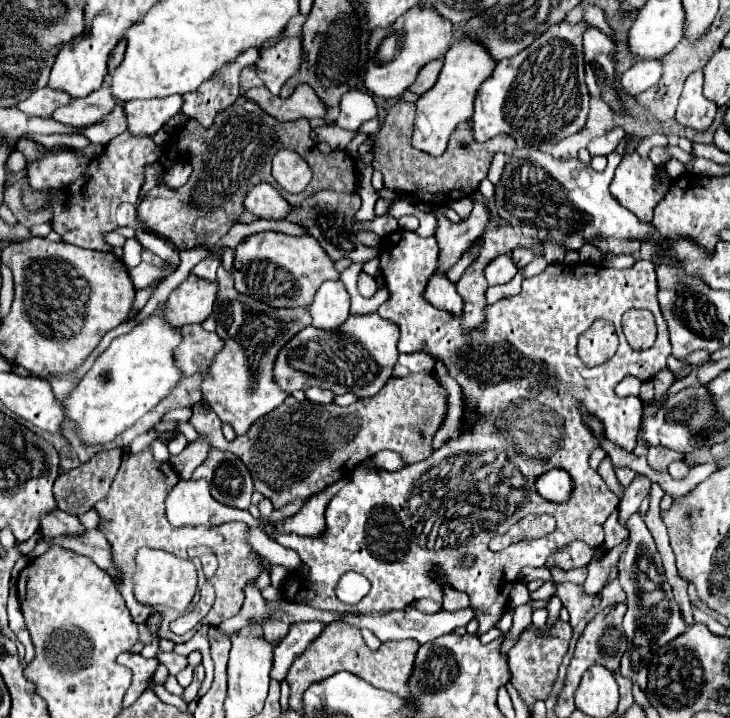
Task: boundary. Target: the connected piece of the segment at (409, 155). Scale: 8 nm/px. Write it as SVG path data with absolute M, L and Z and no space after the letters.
M398 100L388 110L388 114L386 114L382 126L380 126L376 144L374 144L372 166L384 174L384 186L388 190L408 192L410 196L414 196L418 200L422 198L422 202L428 202L430 206L452 204L454 200L472 196L476 192L480 180L486 178L494 152L498 152L498 150L514 152L514 148L516 148L514 140L506 134L494 136L490 142L478 144L472 138L470 122L462 122L452 132L446 152L442 156L434 158L434 156L428 156L426 152L418 152L418 150L410 148L408 138L410 138L412 126L414 126L414 116L416 116L414 102L400 102Z

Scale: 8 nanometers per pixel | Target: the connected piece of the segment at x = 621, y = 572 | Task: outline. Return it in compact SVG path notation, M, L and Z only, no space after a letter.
M638 514L630 516L626 520L626 528L630 532L630 542L618 560L618 580L622 590L626 592L628 610L624 616L624 632L628 636L628 648L622 656L620 674L642 684L642 690L646 690L650 660L662 644L668 644L686 630L686 622L680 614L678 604L674 602L672 588L664 576L662 558L656 550L650 530L644 524L644 518L638 518Z

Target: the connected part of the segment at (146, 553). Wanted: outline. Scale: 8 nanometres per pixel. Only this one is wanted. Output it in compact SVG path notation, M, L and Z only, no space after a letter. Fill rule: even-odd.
M140 548L136 554L136 573L134 575L134 592L138 596L138 602L146 606L168 606L178 612L184 612L196 592L198 578L196 578L196 568L190 560L180 560L170 552L162 550L150 550L150 548Z

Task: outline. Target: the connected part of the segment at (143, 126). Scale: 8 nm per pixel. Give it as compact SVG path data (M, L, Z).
M166 96L154 100L132 100L124 104L126 130L132 136L154 136L174 114L180 112L182 98Z

